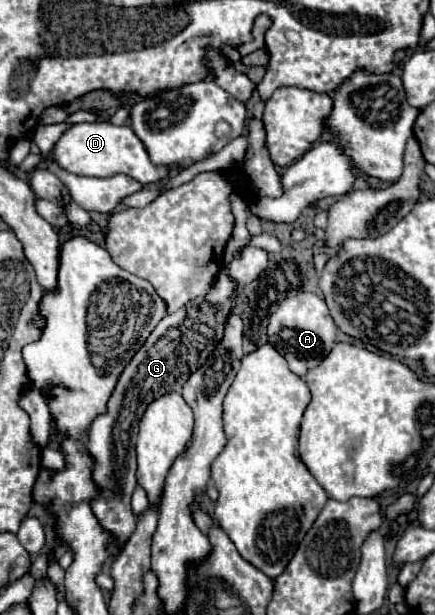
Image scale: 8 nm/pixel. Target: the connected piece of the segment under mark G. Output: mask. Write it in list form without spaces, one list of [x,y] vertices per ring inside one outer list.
[[[247,247],[241,253],[241,257],[229,265],[229,271],[221,269],[219,277],[215,277],[211,291],[205,297],[197,297],[185,307],[181,307],[179,311],[165,315],[157,323],[155,331],[147,337],[143,347],[129,361],[129,365],[123,369],[117,381],[117,387],[107,403],[107,415],[101,415],[91,423],[87,449],[95,459],[93,479],[103,489],[103,493],[95,497],[91,507],[99,523],[107,531],[111,531],[121,541],[121,545],[135,531],[135,523],[137,523],[135,515],[131,513],[129,501],[131,501],[133,489],[137,487],[135,443],[139,433],[139,421],[145,409],[157,397],[163,397],[165,393],[181,391],[189,375],[207,361],[215,345],[221,341],[225,319],[229,311],[233,309],[233,303],[229,299],[231,293],[235,291],[237,285],[245,285],[253,281],[265,267],[267,267],[267,251],[261,247]]]

